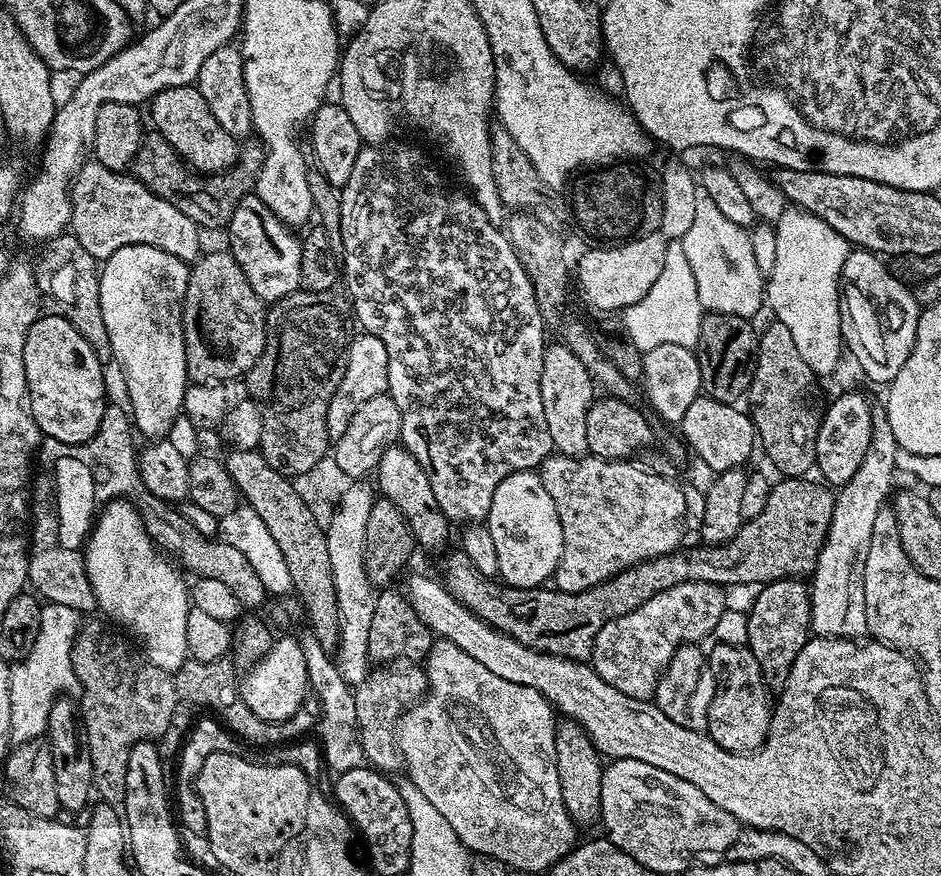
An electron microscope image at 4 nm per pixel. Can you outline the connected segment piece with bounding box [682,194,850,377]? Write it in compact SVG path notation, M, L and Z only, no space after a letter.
M700 194L694 208L694 222L682 239L686 250L686 262L690 262L694 282L698 286L698 298L704 312L718 314L734 314L735 316L755 317L755 312L764 304L764 282L768 282L768 304L772 307L772 316L782 322L782 326L790 329L794 338L794 346L806 366L817 377L828 376L840 364L840 348L842 352L842 337L840 335L840 309L842 307L842 277L844 263L850 251L850 245L834 226L826 226L822 218L810 214L801 208L788 207L775 225L777 245L775 247L775 265L772 273L765 276L758 270L754 262L754 251L751 246L749 229L738 226L718 210L713 200Z

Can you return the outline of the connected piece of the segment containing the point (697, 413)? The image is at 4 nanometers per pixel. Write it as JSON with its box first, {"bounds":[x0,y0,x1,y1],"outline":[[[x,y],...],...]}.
{"bounds":[678,394,758,474],"outline":[[[702,394],[686,409],[686,418],[682,418],[682,422],[678,425],[678,432],[681,432],[679,435],[682,437],[683,443],[690,449],[691,455],[693,452],[709,468],[709,473],[719,474],[731,468],[744,468],[747,460],[752,456],[752,451],[757,451],[758,441],[756,428],[752,425],[752,417],[748,415],[747,411],[740,409],[739,412],[738,409],[736,404],[718,402],[714,398]]]}

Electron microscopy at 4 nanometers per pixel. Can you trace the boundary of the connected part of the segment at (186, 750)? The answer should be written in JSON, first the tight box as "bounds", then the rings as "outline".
{"bounds":[176,716,323,834],"outline":[[[205,716],[206,718],[197,719],[188,739],[185,740],[181,748],[180,758],[177,761],[176,778],[178,778],[178,802],[176,801],[176,810],[178,820],[182,828],[186,828],[196,833],[206,834],[206,808],[202,803],[202,798],[197,794],[195,782],[198,774],[201,773],[202,765],[212,753],[234,754],[236,757],[245,757],[254,765],[294,765],[303,770],[304,773],[314,776],[317,775],[318,768],[323,767],[321,747],[315,742],[295,741],[291,744],[283,745],[250,745],[239,737],[233,735],[220,721],[215,717]]]}

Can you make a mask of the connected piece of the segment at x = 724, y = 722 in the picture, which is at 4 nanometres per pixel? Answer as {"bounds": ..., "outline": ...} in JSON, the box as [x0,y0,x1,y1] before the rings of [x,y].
{"bounds":[708,643,774,752],"outline":[[[716,643],[710,648],[710,663],[716,676],[716,696],[708,711],[708,735],[727,752],[755,752],[768,736],[774,707],[773,701],[768,701],[770,690],[762,678],[762,670],[758,670],[758,658],[745,645]]]}

